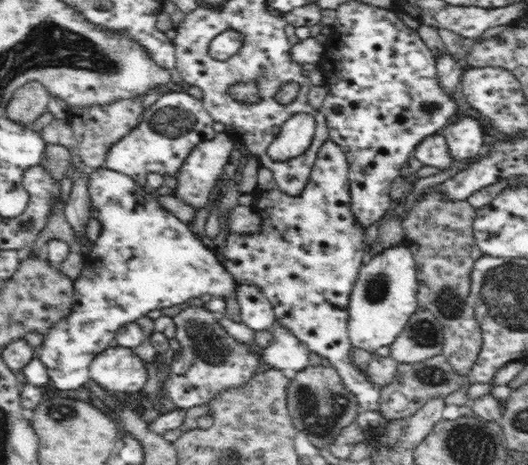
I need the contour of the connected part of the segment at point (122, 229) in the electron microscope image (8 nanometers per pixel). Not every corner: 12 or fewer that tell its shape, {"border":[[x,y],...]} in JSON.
{"border":[[88,171],[98,238],[37,351],[85,389],[115,331],[238,289],[150,189]]}

